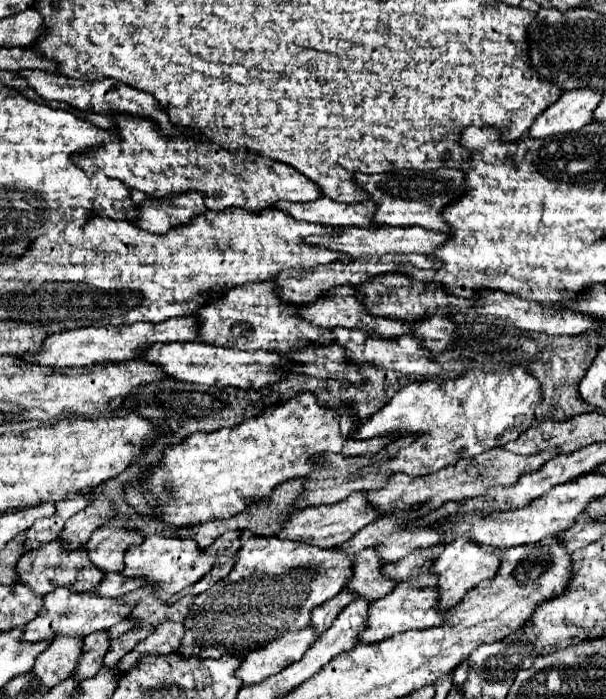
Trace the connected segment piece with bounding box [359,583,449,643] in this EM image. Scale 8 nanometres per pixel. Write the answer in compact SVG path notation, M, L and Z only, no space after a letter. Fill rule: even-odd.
M399 583L387 597L373 601L371 609L369 609L369 619L367 619L367 627L365 631L359 635L361 643L379 643L385 641L387 637L393 637L395 633L405 633L411 629L429 629L435 625L443 625L445 617L449 611L439 609L439 597L437 597L437 589L435 587L427 587L427 589L411 589L411 585L407 583Z

